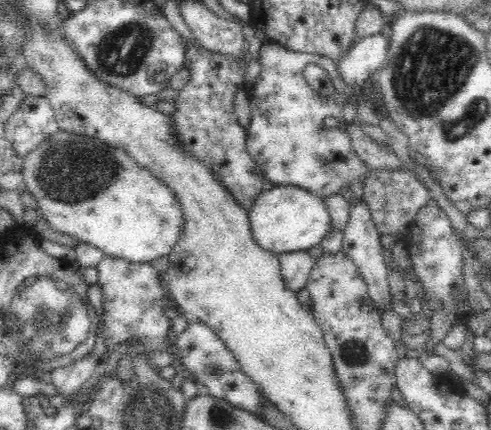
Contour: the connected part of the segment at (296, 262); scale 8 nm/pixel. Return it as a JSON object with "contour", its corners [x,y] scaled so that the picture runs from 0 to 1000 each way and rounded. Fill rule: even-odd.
{"contour":[[[623,584],[568,588],[564,595],[570,607],[570,637],[585,670],[591,677],[623,670],[623,656],[644,605]]]}

